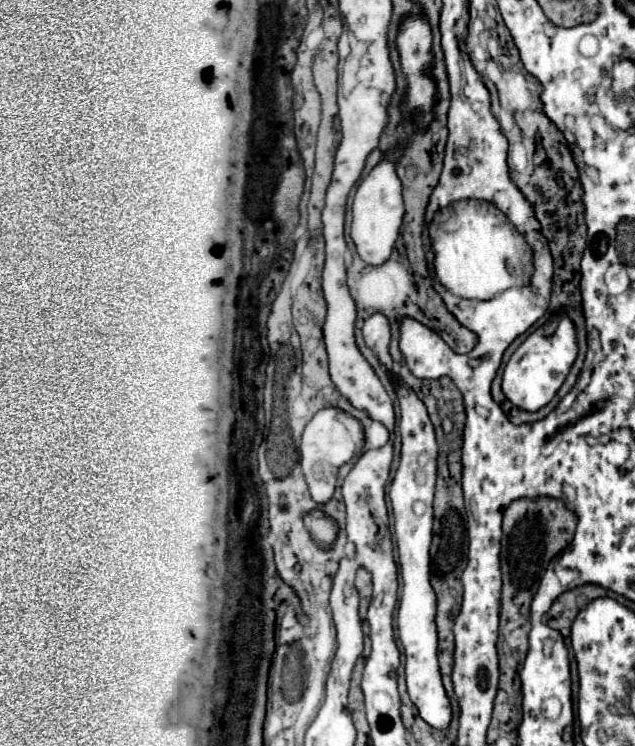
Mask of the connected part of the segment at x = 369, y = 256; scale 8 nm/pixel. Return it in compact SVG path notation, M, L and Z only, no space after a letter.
M403 144L391 152L387 152L385 162L377 164L371 174L359 184L353 200L353 220L351 220L351 238L357 246L357 254L367 264L383 264L395 246L399 236L399 228L403 222L403 198L401 198L401 182L395 174L395 160L401 154Z

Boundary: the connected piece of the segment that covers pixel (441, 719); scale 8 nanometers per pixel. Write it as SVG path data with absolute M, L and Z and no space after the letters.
M395 380L395 390L399 398L401 418L399 432L403 440L401 462L397 474L389 488L389 498L395 514L395 538L398 551L400 575L403 576L403 592L397 612L397 628L399 638L405 648L407 664L407 690L413 704L421 710L421 718L425 718L433 728L445 730L451 720L451 706L445 696L445 688L441 684L438 662L438 635L435 624L437 597L429 584L429 546L433 538L433 500L437 478L437 440L433 432L433 424L427 416L425 404L417 398L417 394L405 384Z

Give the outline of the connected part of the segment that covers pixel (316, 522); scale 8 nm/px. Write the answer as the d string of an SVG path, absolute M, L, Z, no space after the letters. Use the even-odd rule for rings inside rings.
M319 508L311 510L305 516L305 526L311 532L311 538L319 546L323 546L325 550L329 550L333 546L333 542L337 538L337 526L335 526L335 522L325 512L321 512Z

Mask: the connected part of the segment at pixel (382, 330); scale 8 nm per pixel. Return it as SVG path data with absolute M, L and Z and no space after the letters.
M375 312L373 316L369 316L361 328L365 344L375 350L375 354L379 356L381 362L391 366L391 356L389 356L389 342L391 342L391 326L387 316L383 316L381 312Z

